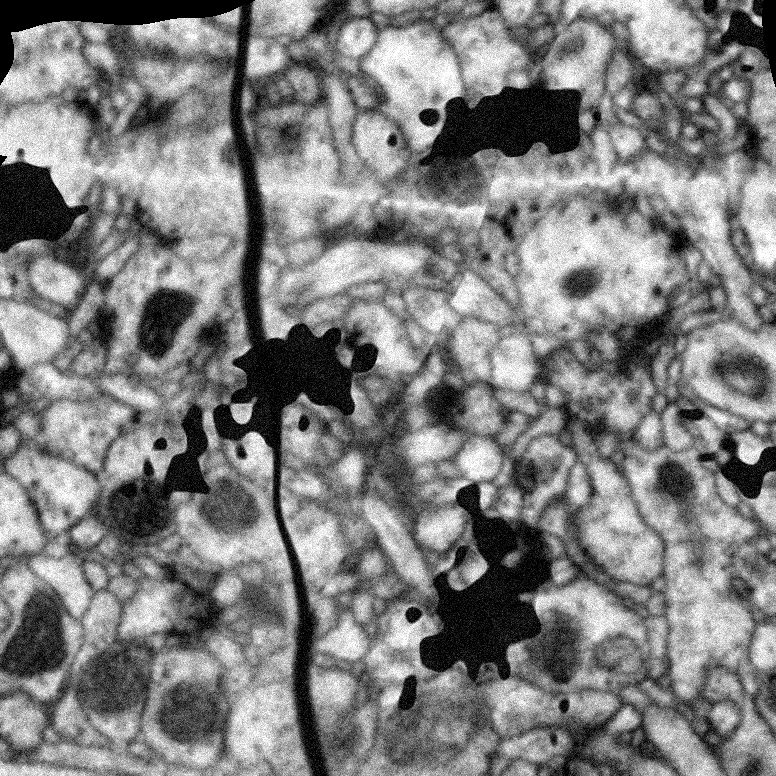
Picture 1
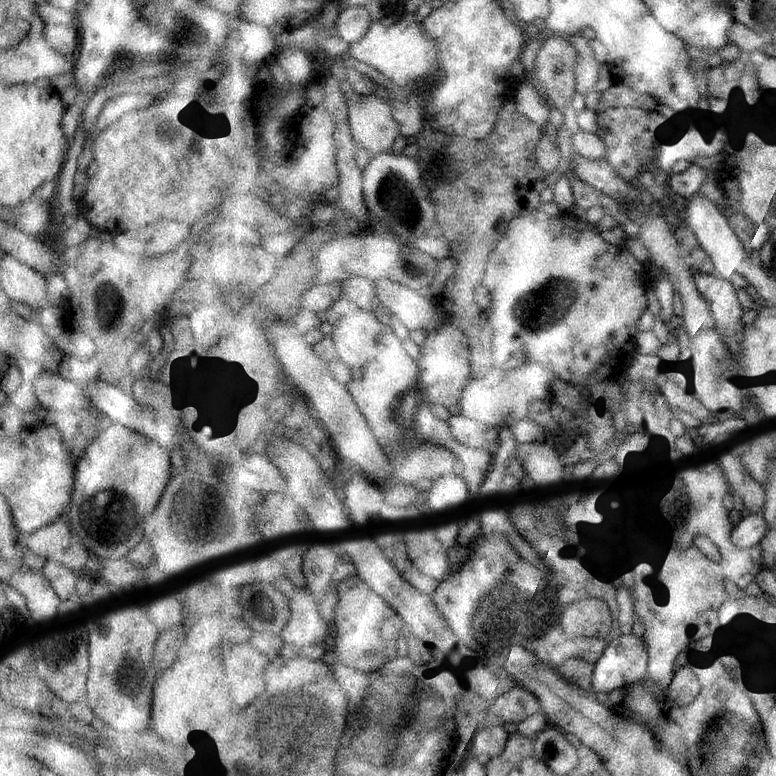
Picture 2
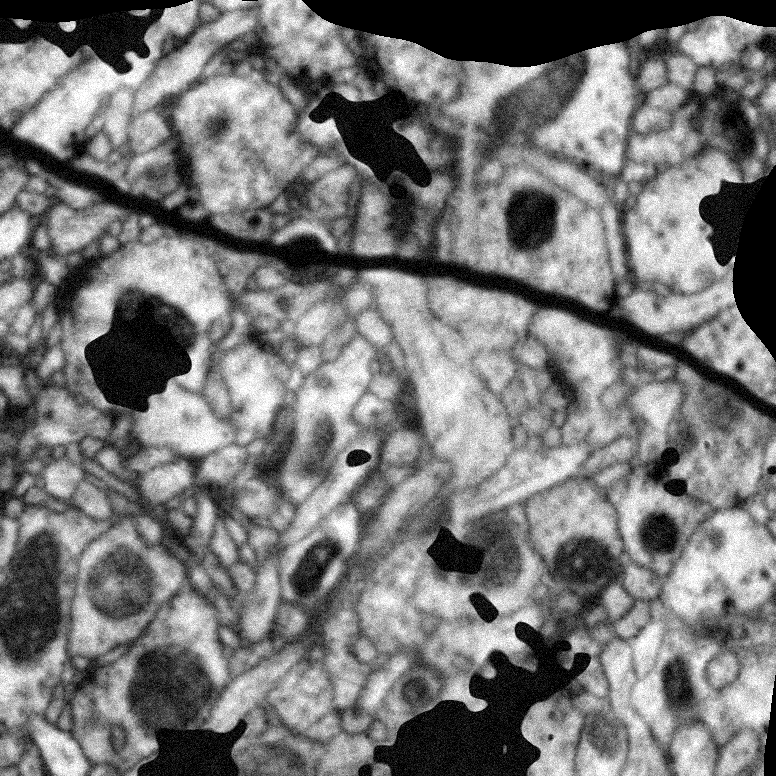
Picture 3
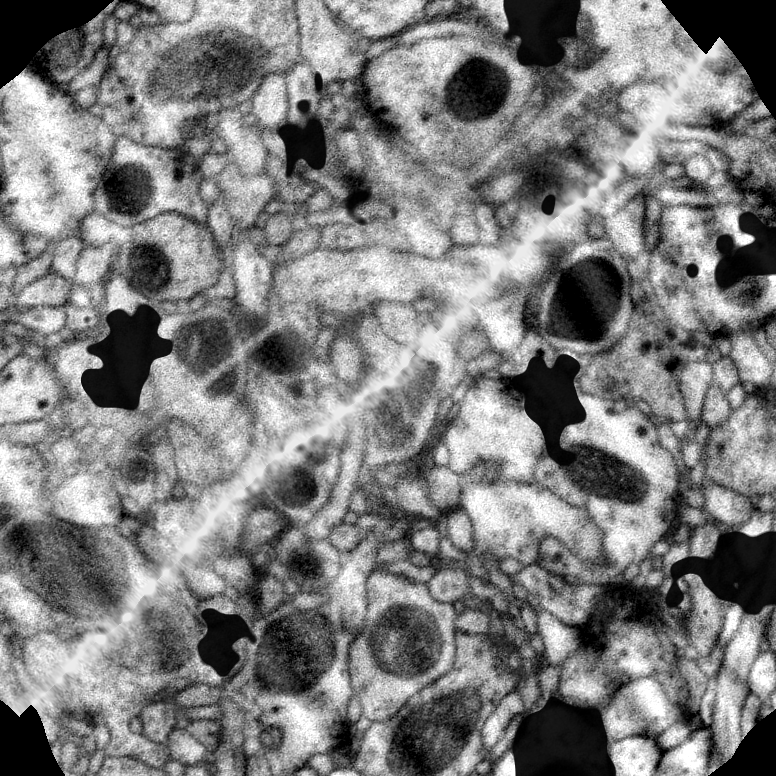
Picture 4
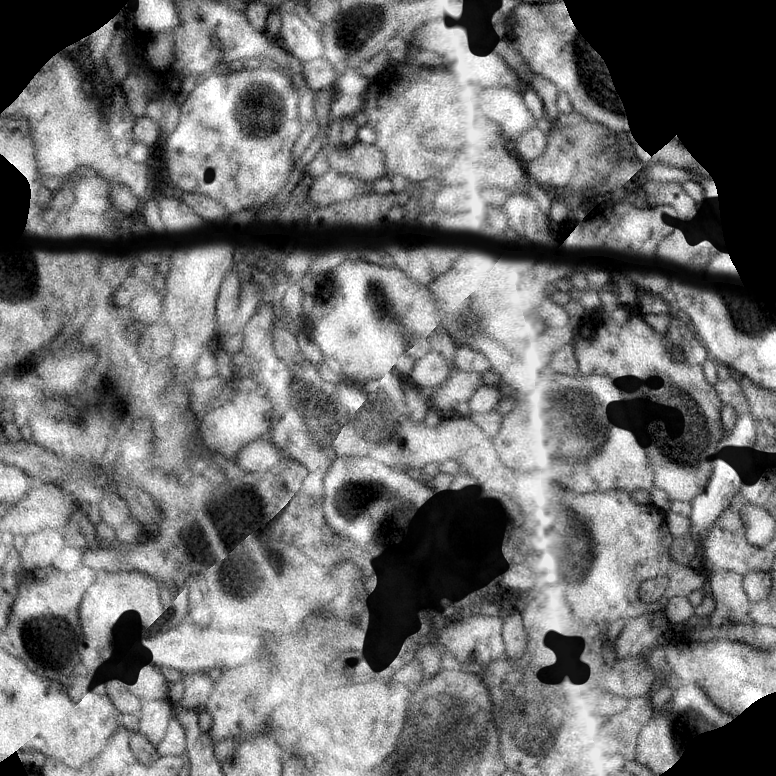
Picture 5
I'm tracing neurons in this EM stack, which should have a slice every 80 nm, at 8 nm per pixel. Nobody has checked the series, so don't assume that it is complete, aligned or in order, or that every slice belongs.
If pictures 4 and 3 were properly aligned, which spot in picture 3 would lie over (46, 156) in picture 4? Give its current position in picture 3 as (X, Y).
(728, 580)

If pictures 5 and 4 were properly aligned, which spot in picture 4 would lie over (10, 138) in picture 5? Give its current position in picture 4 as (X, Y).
(658, 58)

